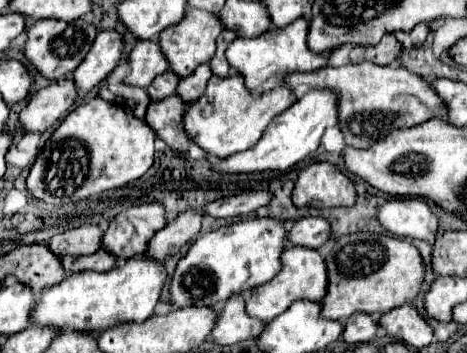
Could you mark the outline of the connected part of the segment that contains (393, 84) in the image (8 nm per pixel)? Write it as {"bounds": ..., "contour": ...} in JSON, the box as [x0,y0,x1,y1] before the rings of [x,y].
{"bounds":[285,62,447,150],"contour":[[[361,62],[339,68],[327,66],[307,74],[287,74],[285,82],[291,88],[309,84],[313,88],[323,86],[335,90],[339,94],[339,128],[343,130],[347,146],[355,146],[359,150],[367,150],[367,146],[373,146],[373,142],[387,138],[391,130],[417,126],[435,116],[447,116],[447,106],[443,106],[443,100],[439,94],[435,94],[431,82],[415,72],[409,72],[407,68]]]}

